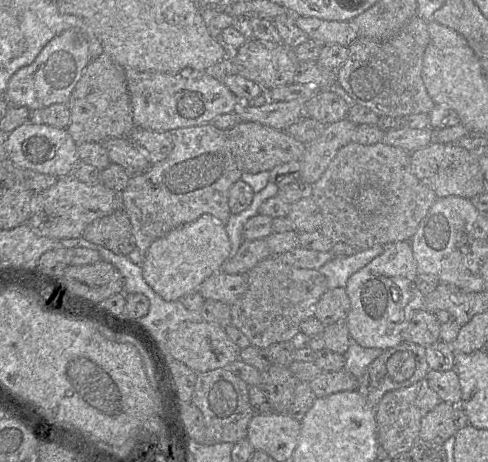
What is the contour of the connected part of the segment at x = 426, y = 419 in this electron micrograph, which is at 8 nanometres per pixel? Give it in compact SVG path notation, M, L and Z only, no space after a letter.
M442 401L433 410L428 412L421 420L419 438L425 441L443 444L451 436L455 436L455 433L458 430L453 420L453 414L456 406L459 405L453 405Z

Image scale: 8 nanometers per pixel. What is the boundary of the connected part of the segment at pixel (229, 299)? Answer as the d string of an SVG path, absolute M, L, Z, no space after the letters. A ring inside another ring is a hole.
M219 271L205 279L198 291L205 300L216 300L231 305L245 293L246 289L245 274L226 274Z

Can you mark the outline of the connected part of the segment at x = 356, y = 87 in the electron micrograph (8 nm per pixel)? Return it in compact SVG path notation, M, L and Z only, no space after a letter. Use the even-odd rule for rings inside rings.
M418 15L412 18L394 37L377 41L358 37L348 46L348 57L336 71L336 84L342 87L355 104L366 107L379 117L400 118L412 114L429 114L436 105L422 80L422 63L430 35L428 22Z

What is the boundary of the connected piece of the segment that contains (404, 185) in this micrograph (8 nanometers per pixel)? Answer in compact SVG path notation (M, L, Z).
M350 142L342 147L323 175L312 185L311 197L320 209L320 232L333 243L346 243L355 251L410 241L420 222L437 200L434 192L414 175L410 153L383 142L372 145Z

